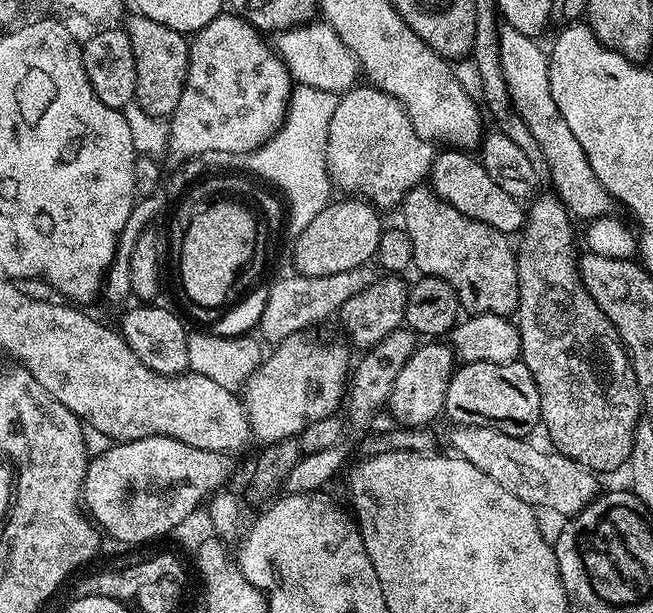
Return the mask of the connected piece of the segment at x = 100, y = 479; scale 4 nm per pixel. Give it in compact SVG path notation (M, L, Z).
M151 436L150 438L138 438L137 440L126 440L123 442L113 443L112 448L105 452L100 452L91 457L88 462L88 469L84 474L84 490L82 493L82 504L86 509L87 515L94 521L97 529L105 537L113 536L120 544L144 544L147 540L156 540L159 536L164 536L167 532L172 532L192 511L195 510L196 504L201 504L213 495L217 490L223 489L228 480L228 471L231 470L232 464L227 455L223 452L211 452L210 450L198 450L194 446L186 446L169 436Z

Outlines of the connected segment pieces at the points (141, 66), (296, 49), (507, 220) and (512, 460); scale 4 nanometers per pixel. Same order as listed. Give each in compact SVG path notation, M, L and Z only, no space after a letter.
M132 14L127 17L126 31L130 38L130 46L134 50L134 66L136 67L135 107L139 111L157 118L171 117L172 111L178 106L178 98L182 98L184 80L188 77L189 37L183 32L170 30L166 26L139 14Z
M309 22L286 29L275 37L274 47L296 84L343 94L357 83L356 75L359 77L362 72L356 55L349 50L346 42L342 42L334 29L323 22Z
M439 151L432 160L430 187L438 194L440 200L445 200L450 206L454 206L454 210L478 222L486 222L486 226L494 226L494 230L505 234L513 234L512 232L516 234L524 227L525 205L519 200L510 198L506 190L501 190L491 180L490 174L486 174L479 159L467 151Z
M457 424L449 427L448 444L455 455L478 466L486 478L494 478L504 492L514 494L537 509L550 510L561 517L570 518L595 499L599 489L597 475L590 469L555 450L539 450L522 436L502 434L502 430L489 424Z

